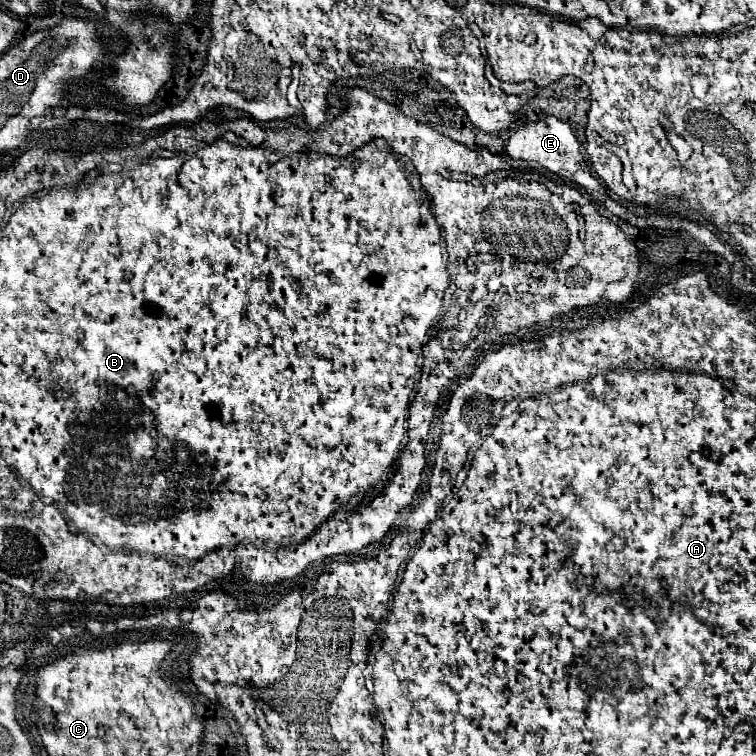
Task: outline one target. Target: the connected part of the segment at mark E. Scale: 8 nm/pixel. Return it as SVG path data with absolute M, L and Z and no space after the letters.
M546 117L546 119L538 119L538 121L524 121L520 123L506 145L506 151L512 159L524 159L524 161L534 161L540 163L542 167L546 167L552 173L558 173L560 179L564 181L574 181L580 187L584 187L590 195L594 195L594 199L604 197L604 185L590 173L584 155L580 153L580 145L570 129L568 123L556 119L556 117Z

